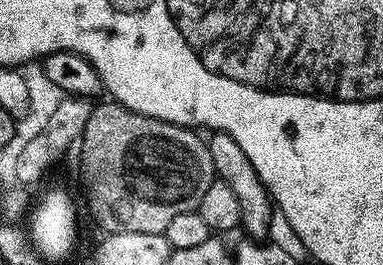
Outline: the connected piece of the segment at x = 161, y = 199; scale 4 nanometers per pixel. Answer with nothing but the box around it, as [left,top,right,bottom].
[79,100,217,234]

